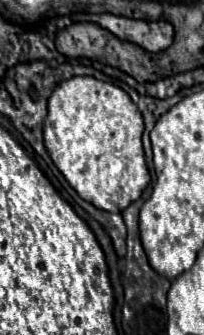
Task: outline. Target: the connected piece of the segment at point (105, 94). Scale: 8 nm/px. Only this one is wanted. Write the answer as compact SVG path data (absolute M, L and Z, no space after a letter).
M72 77L62 81L48 99L44 145L52 163L84 201L102 211L122 213L150 183L142 131L142 113L128 93L112 83L94 77Z

